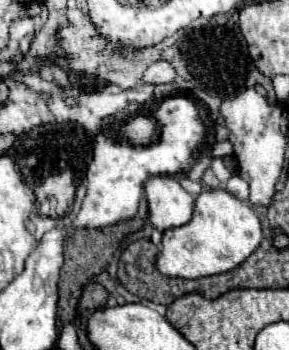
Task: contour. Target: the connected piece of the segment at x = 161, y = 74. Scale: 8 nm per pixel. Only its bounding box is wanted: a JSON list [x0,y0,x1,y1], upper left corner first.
[144,61,176,85]

